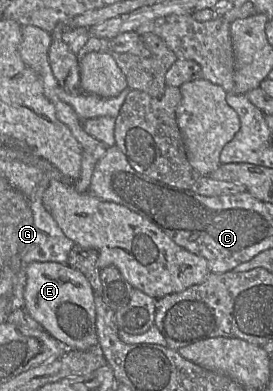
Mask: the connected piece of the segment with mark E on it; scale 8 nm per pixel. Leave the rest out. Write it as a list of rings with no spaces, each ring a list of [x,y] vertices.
[[[31,262],[26,266],[24,308],[52,337],[78,351],[100,347],[95,311],[95,292],[87,278],[68,264]]]

